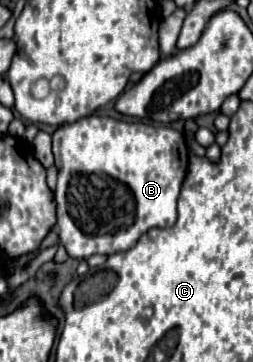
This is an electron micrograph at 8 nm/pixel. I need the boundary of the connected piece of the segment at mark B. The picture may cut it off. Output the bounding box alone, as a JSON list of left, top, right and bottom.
[52,116,188,260]

